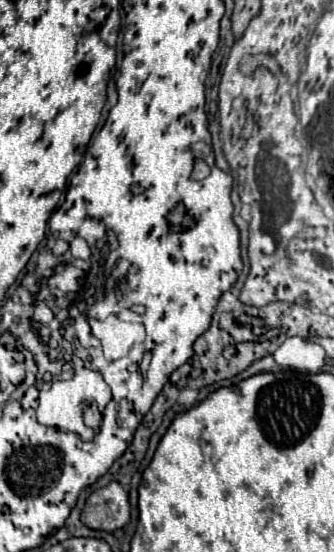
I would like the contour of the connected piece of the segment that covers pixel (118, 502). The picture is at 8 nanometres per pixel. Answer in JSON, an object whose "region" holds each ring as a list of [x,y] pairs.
{"region":[[[119,482],[95,490],[83,508],[81,520],[93,530],[115,532],[129,522],[129,498]]]}

